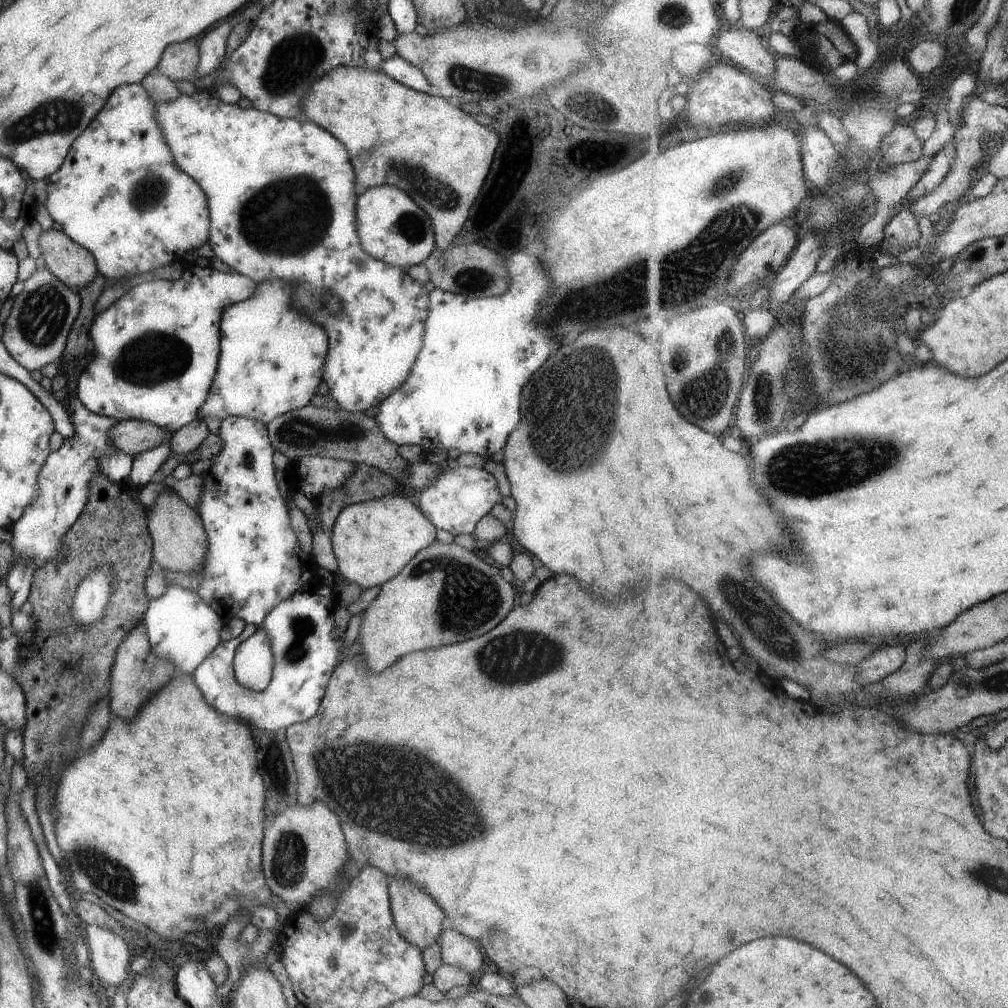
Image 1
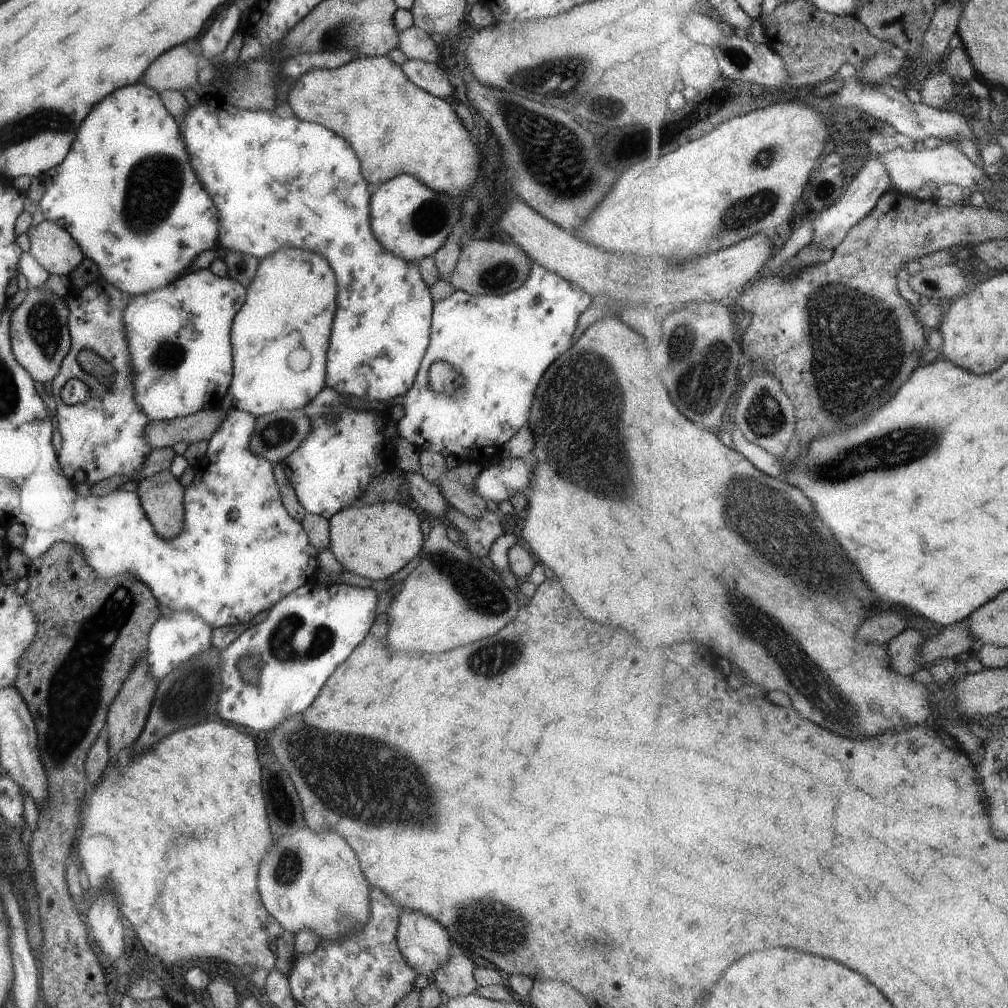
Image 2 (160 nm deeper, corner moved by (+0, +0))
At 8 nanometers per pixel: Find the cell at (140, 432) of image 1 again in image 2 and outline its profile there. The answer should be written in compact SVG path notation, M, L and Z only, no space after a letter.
M219 406L210 409L203 409L194 412L192 415L177 417L174 419L153 420L146 424L144 429L144 437L146 443L151 448L163 448L163 446L173 446L176 442L185 441L188 445L199 441L208 441L211 435L217 430L221 421L228 414Z

